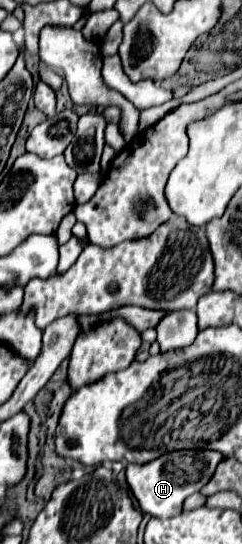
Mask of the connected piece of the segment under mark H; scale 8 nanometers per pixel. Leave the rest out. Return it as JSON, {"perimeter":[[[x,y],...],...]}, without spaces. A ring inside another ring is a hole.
{"perimeter":[[[205,449],[165,453],[145,465],[127,465],[125,469],[127,485],[135,495],[143,513],[149,513],[151,517],[159,517],[159,519],[171,519],[183,511],[183,501],[189,495],[201,491],[201,487],[213,477],[215,467],[221,459],[223,459],[221,453],[205,451]]]}

